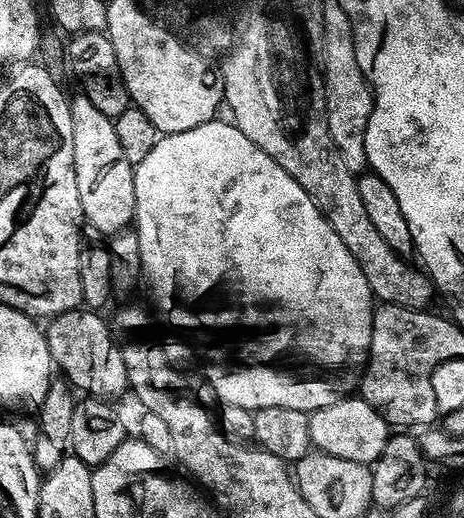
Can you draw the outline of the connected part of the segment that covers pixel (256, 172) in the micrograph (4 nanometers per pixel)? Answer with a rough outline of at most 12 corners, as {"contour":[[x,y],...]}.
{"contour":[[232,122],[136,164],[143,279],[221,403],[358,386],[373,291]]}

